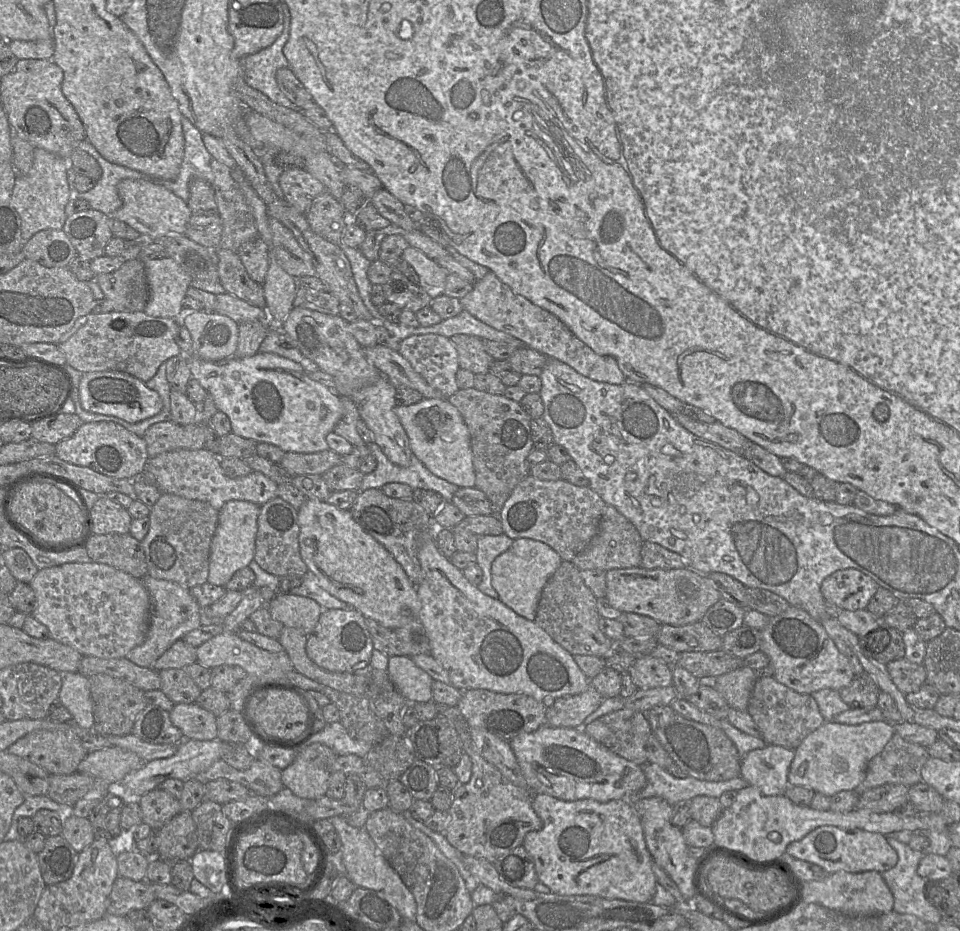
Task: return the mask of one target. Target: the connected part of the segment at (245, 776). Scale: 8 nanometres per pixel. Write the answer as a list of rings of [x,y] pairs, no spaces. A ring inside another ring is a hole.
[[[219,759],[200,774],[200,779],[204,782],[219,778],[242,784],[252,794],[267,798],[272,797],[284,787],[281,781],[281,770],[260,759],[254,759],[250,767],[245,770],[237,770],[223,759]]]

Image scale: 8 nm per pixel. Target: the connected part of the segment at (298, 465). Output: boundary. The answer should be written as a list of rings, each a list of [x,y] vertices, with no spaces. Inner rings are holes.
[[[331,449],[316,453],[287,452],[279,464],[292,476],[322,475],[342,462],[342,457]]]

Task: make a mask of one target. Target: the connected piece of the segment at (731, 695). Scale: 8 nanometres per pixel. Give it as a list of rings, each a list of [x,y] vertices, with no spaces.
[[[742,666],[716,678],[716,691],[730,708],[747,711],[749,699],[758,673]]]

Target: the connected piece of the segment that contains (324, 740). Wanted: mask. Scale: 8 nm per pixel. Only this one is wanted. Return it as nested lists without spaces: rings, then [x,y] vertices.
[[[339,721],[326,724],[319,732],[312,732],[302,748],[314,742],[329,746],[337,755],[355,754],[361,758],[364,758],[373,746],[351,738]]]

